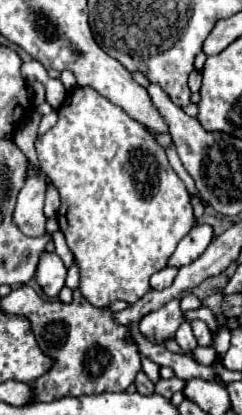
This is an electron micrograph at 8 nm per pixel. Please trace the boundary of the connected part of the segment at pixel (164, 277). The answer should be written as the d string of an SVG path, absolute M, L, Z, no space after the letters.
M169 267L157 271L157 273L151 277L151 289L161 291L161 289L169 287L169 285L173 283L173 277L175 277L175 275L177 275L177 269L169 269Z

